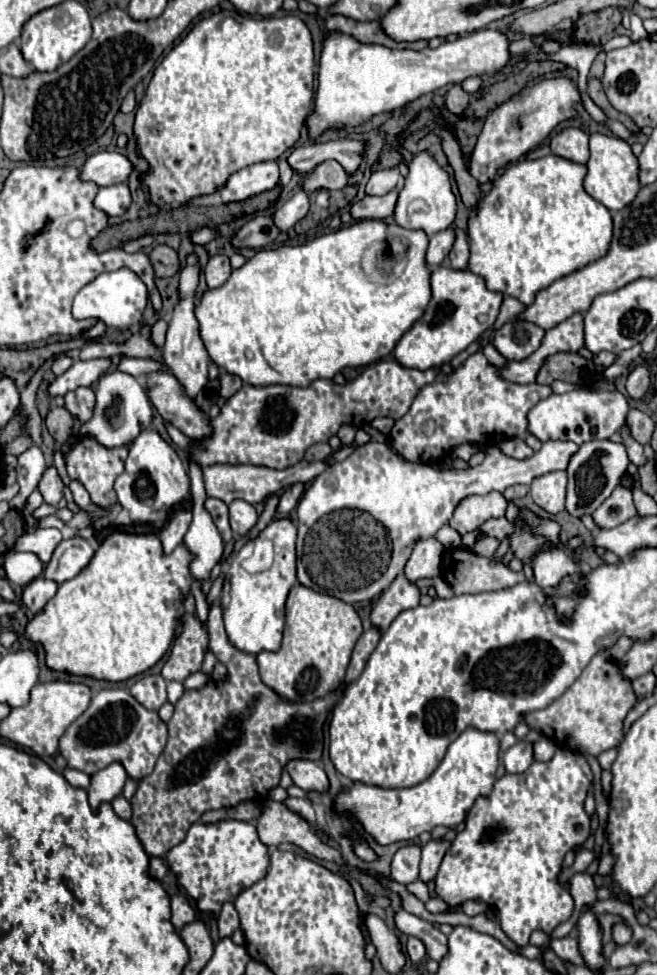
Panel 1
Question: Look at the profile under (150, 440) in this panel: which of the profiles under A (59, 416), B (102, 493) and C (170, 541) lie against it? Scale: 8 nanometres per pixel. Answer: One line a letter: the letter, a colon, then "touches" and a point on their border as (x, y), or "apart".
A: apart
B: touches (119, 475)
C: touches (170, 514)

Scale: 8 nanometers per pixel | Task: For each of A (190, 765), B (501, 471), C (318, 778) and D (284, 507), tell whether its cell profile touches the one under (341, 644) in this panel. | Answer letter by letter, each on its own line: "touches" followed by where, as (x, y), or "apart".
A: touches (277, 693)
B: touches (326, 593)
C: apart
D: apart

